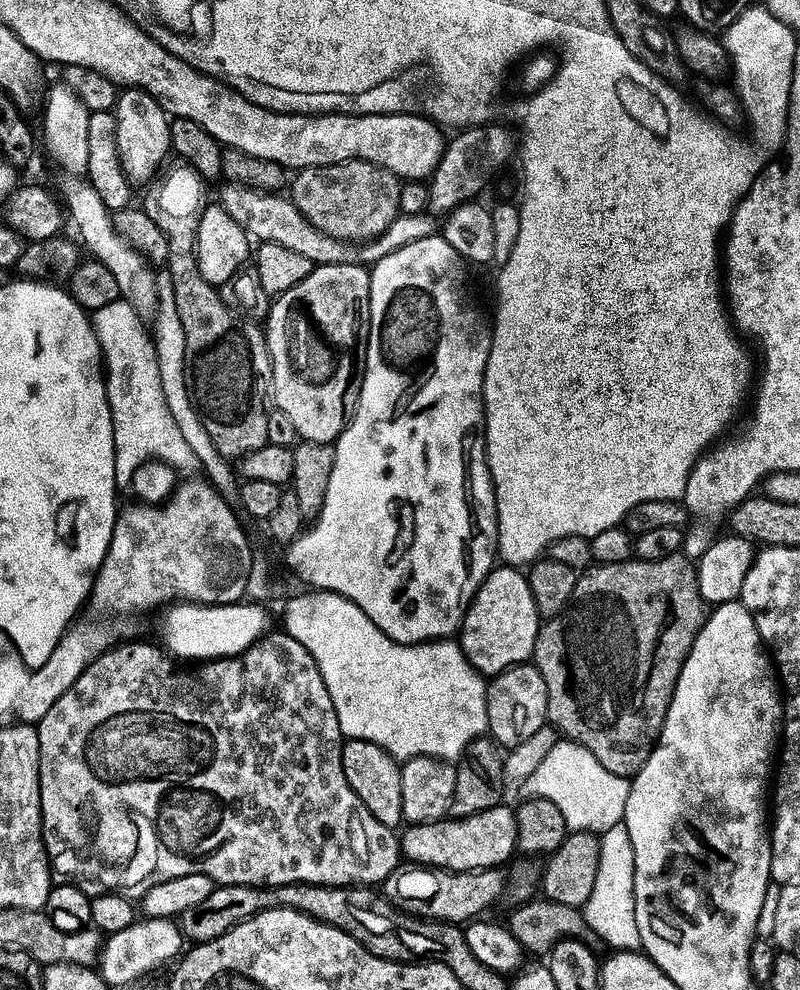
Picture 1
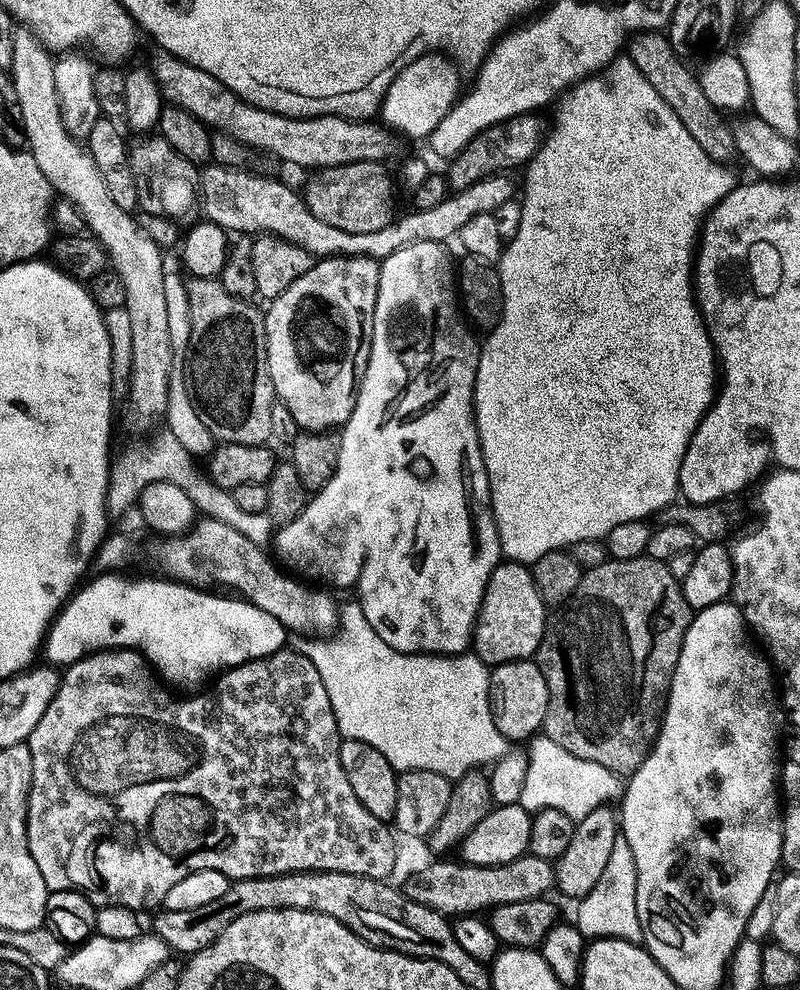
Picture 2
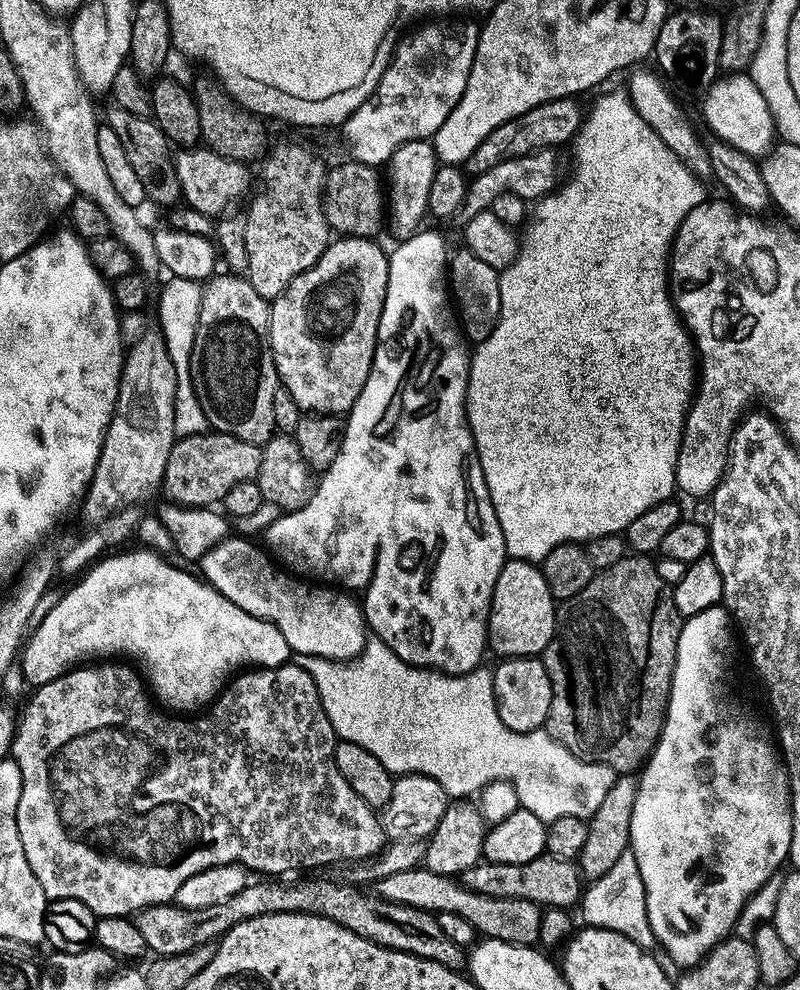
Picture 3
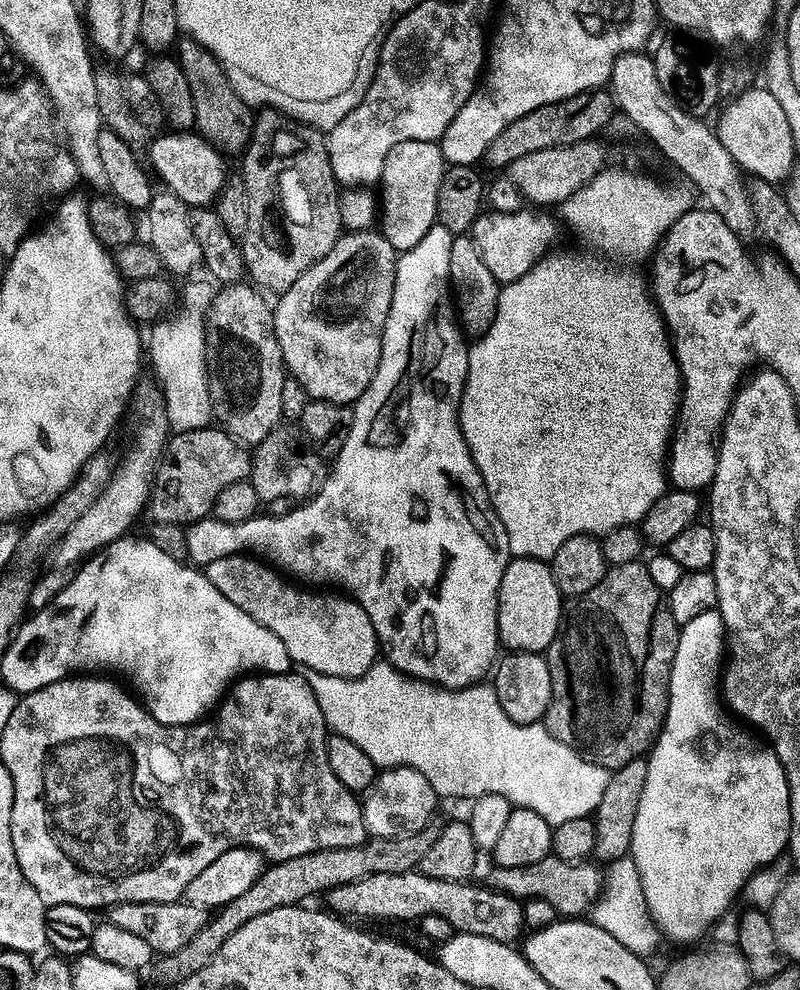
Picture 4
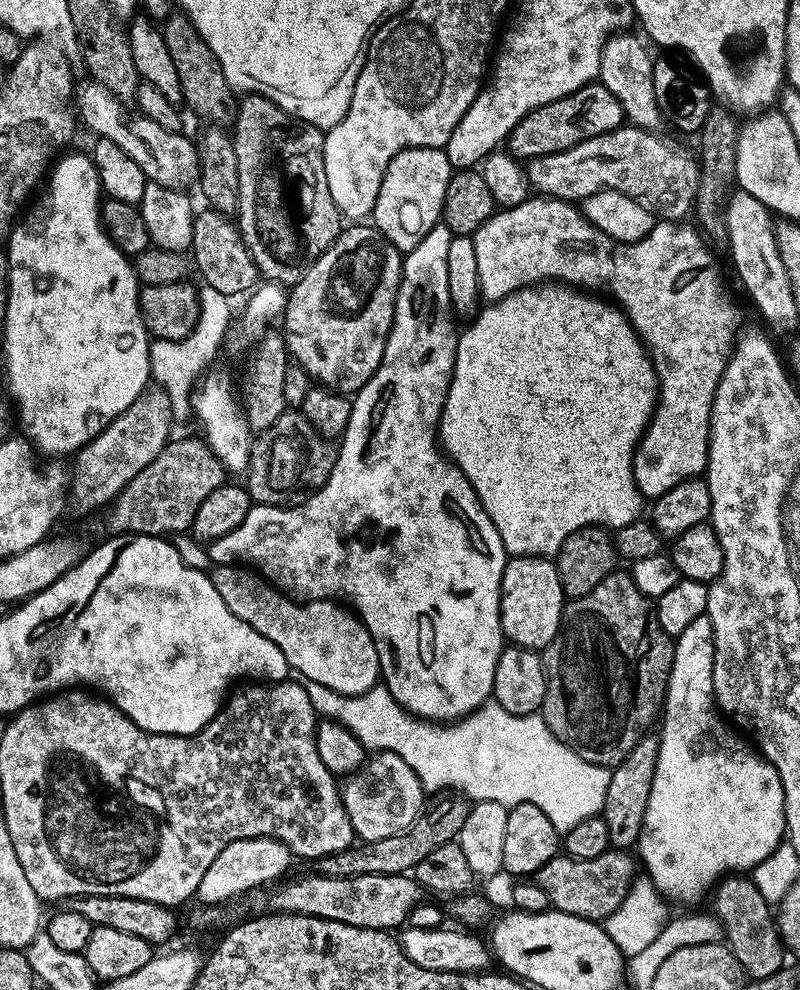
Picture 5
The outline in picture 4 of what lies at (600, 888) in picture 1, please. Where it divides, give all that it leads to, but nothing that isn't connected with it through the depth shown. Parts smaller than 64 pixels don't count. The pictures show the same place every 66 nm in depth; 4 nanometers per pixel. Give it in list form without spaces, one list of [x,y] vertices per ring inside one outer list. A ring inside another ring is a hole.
[[[631,858],[617,860],[607,869],[602,895],[590,913],[590,920],[606,930],[606,934],[618,938],[618,942],[622,942],[622,946],[635,956],[649,958],[660,948],[662,933],[650,914],[638,866]]]

